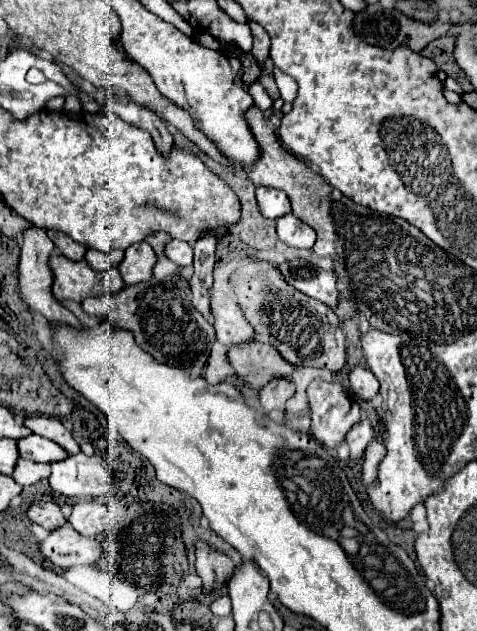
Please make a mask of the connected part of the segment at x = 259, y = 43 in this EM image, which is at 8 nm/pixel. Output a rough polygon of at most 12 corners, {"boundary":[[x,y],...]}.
{"boundary":[[249,18],[253,34],[251,54],[259,66],[269,57],[270,38],[261,25]]}

